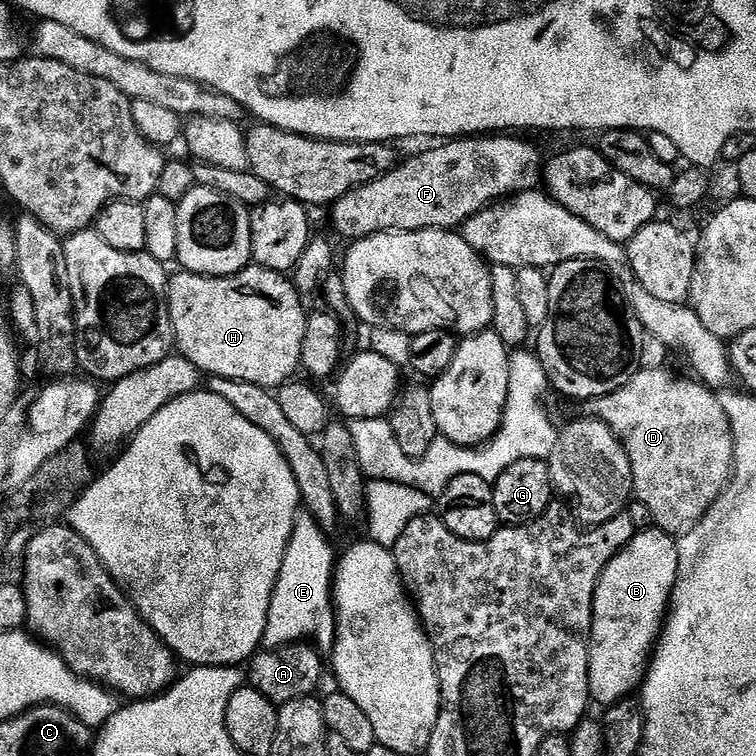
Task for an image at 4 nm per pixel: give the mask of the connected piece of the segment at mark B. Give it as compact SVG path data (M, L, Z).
M655 526L635 534L637 536L629 544L627 541L605 564L596 583L592 639L588 642L588 691L600 706L617 704L643 685L676 585L677 537Z

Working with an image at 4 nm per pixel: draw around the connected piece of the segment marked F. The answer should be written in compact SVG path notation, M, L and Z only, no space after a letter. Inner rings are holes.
M468 134L401 159L378 179L359 184L335 201L330 208L332 224L347 238L388 228L455 229L481 209L537 187L538 176L532 173L532 164L539 165L540 156L534 145L516 136L519 135Z

